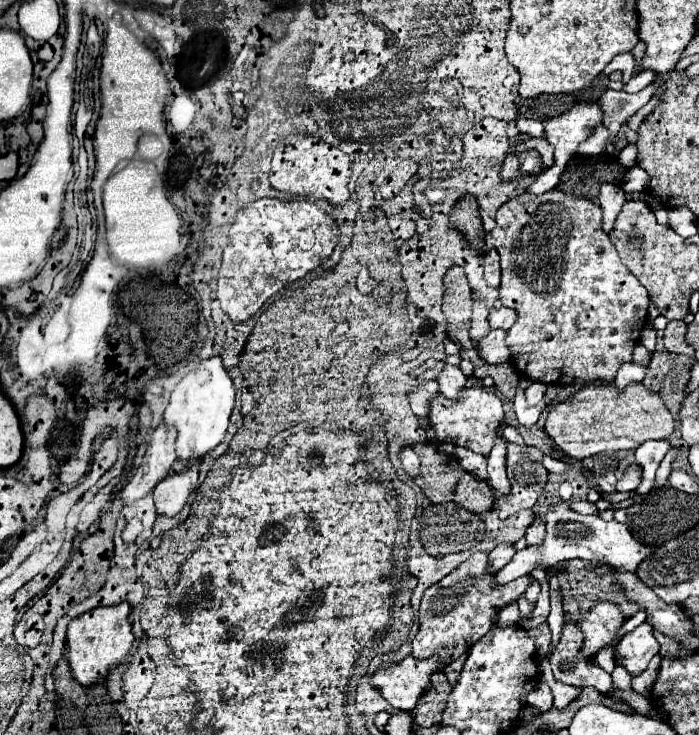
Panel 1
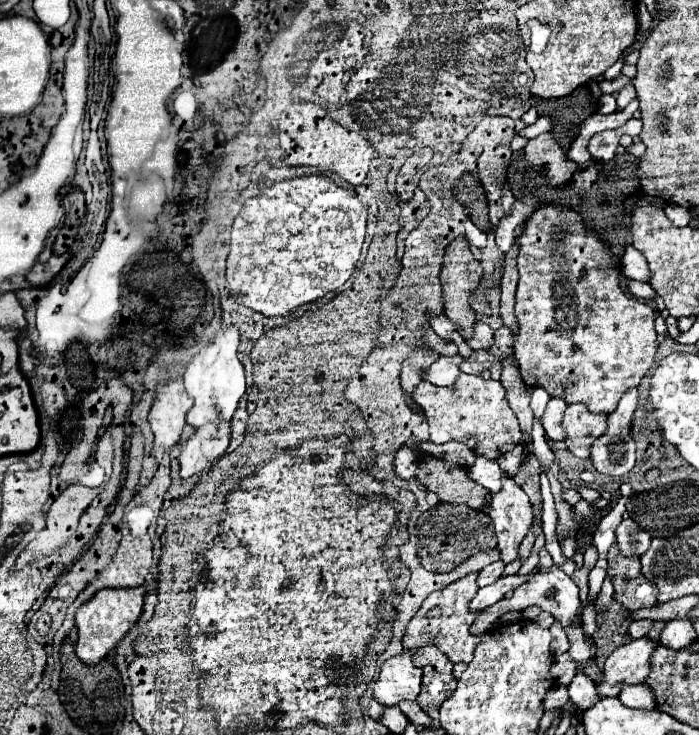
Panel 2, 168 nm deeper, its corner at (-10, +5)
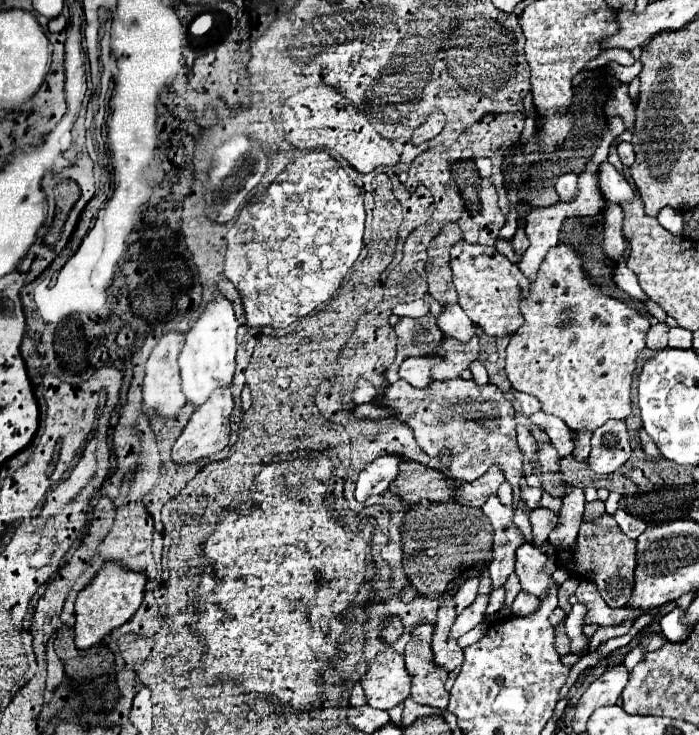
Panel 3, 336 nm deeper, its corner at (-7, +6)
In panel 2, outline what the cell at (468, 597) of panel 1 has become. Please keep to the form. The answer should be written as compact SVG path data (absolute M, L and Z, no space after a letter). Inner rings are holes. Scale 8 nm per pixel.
M468 573L466 577L446 585L440 591L432 591L428 595L428 599L422 603L422 607L418 609L418 613L414 615L414 619L410 621L406 635L402 637L402 645L416 653L422 649L422 645L436 645L442 653L448 655L448 659L452 663L470 663L476 645L480 643L482 635L474 635L470 633L470 627L474 623L474 619L480 615L476 611L470 611L470 601L478 591L478 573Z

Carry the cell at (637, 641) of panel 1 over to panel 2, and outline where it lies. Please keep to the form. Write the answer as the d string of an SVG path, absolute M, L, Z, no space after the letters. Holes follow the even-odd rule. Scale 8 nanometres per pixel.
M640 637L614 649L604 661L604 679L598 683L598 695L616 697L620 683L642 683L650 673L650 659L656 647L656 639Z

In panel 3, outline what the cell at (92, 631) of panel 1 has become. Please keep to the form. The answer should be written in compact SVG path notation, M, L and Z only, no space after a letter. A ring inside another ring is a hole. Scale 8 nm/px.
M105 562L103 570L99 570L75 598L75 644L81 650L87 650L113 628L123 626L139 610L145 594L145 584L147 576L143 572L133 572L119 562Z

